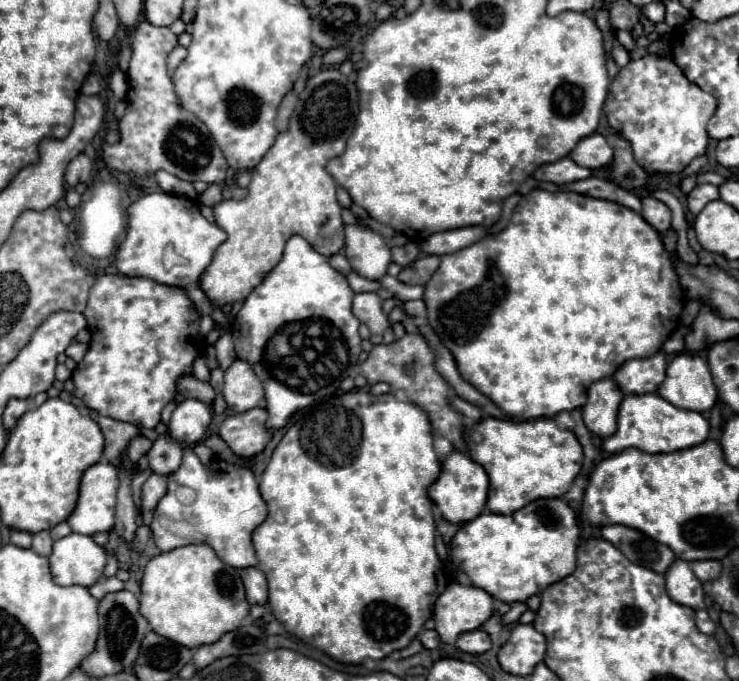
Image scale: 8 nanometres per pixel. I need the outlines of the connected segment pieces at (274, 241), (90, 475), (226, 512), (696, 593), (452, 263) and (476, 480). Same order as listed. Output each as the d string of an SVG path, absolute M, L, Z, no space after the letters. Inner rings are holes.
M323 69L317 75L309 77L305 89L299 95L299 103L293 115L289 117L287 131L277 135L275 145L251 171L247 197L241 201L223 199L213 207L215 223L227 233L225 243L217 247L211 265L199 277L199 287L213 307L223 309L229 303L245 301L247 293L251 293L251 289L255 289L255 285L259 285L259 281L263 281L263 277L267 277L267 273L279 263L287 237L295 233L303 235L307 241L311 241L311 245L315 245L315 249L319 249L319 253L327 257L343 249L343 219L341 219L341 207L335 197L337 185L333 177L327 173L325 165L327 161L331 161L333 157L345 151L345 143L355 127L357 113L359 113L357 89L337 69Z
M111 463L91 465L81 477L79 497L77 497L75 509L67 517L69 527L75 533L81 533L81 535L95 535L99 531L111 531L113 523L115 523L115 493L117 493L117 487L119 487L119 477L117 477L115 465L111 465Z
M187 447L183 463L169 475L167 493L159 499L153 513L151 531L153 541L161 551L171 551L189 543L205 543L213 547L217 557L237 569L257 565L251 545L251 533L267 517L267 505L259 495L253 471L247 465L227 463L213 457L211 465L203 465L199 457Z
M675 559L665 571L667 593L673 601L687 605L691 609L703 609L703 585L689 569L689 563Z
M533 189L525 197L521 197L515 207L509 225L489 235L465 249L459 249L449 255L441 255L439 269L425 283L423 301L427 307L427 321L441 339L441 343L453 353L457 369L465 381L469 381L477 391L487 395L501 411L517 419L537 419L537 417L555 417L559 411L573 411L587 403L587 387L595 381L613 377L615 369L623 365L623 361L635 357L651 357L655 355L663 341L679 327L679 315L685 305L683 289L675 277L675 269L669 253L663 247L661 235L643 221L643 217L619 203L587 197L573 191L549 193L545 189Z
M453 451L443 459L441 475L429 485L427 491L447 521L463 523L463 521L475 519L483 511L487 501L487 489L489 489L489 477L485 469L479 463L475 463L469 455L461 451Z

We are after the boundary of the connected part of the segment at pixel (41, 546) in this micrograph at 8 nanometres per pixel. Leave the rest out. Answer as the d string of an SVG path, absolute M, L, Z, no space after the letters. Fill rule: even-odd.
M41 531L41 533L35 533L33 535L33 545L31 549L43 557L49 557L51 555L51 545L53 545L53 539L49 535L49 531Z

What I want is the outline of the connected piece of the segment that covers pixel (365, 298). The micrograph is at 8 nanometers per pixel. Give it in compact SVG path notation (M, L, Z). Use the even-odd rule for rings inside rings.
M357 293L353 299L353 315L371 331L371 343L383 343L383 333L389 327L387 315L381 311L383 299L377 293Z

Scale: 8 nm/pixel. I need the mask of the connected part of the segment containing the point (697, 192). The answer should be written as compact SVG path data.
M695 185L693 191L687 195L687 209L697 215L709 201L719 199L719 191L715 185Z

